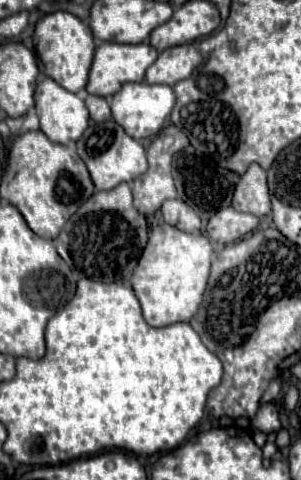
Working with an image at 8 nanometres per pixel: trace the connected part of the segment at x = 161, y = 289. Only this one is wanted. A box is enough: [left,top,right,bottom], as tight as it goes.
[131,224,213,326]

